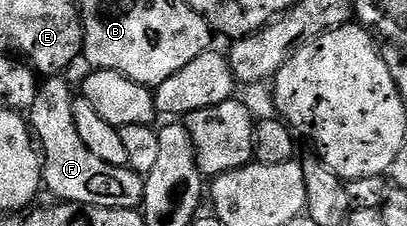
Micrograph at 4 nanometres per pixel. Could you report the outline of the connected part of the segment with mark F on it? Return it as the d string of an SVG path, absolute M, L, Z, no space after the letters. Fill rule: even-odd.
M50 76L38 87L36 100L28 111L28 125L40 147L42 160L42 181L45 189L55 194L55 199L62 202L79 202L85 206L96 208L116 208L117 210L138 210L144 200L144 188L146 179L143 175L130 169L129 166L117 166L116 164L104 164L97 156L88 152L84 140L80 140L80 132L76 132L76 118L74 116L75 91L70 91L70 86L65 82L65 77Z

